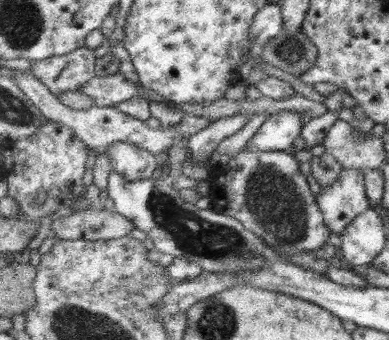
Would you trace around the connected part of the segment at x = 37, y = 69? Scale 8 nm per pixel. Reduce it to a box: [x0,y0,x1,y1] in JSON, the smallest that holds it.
[30,47,97,97]

